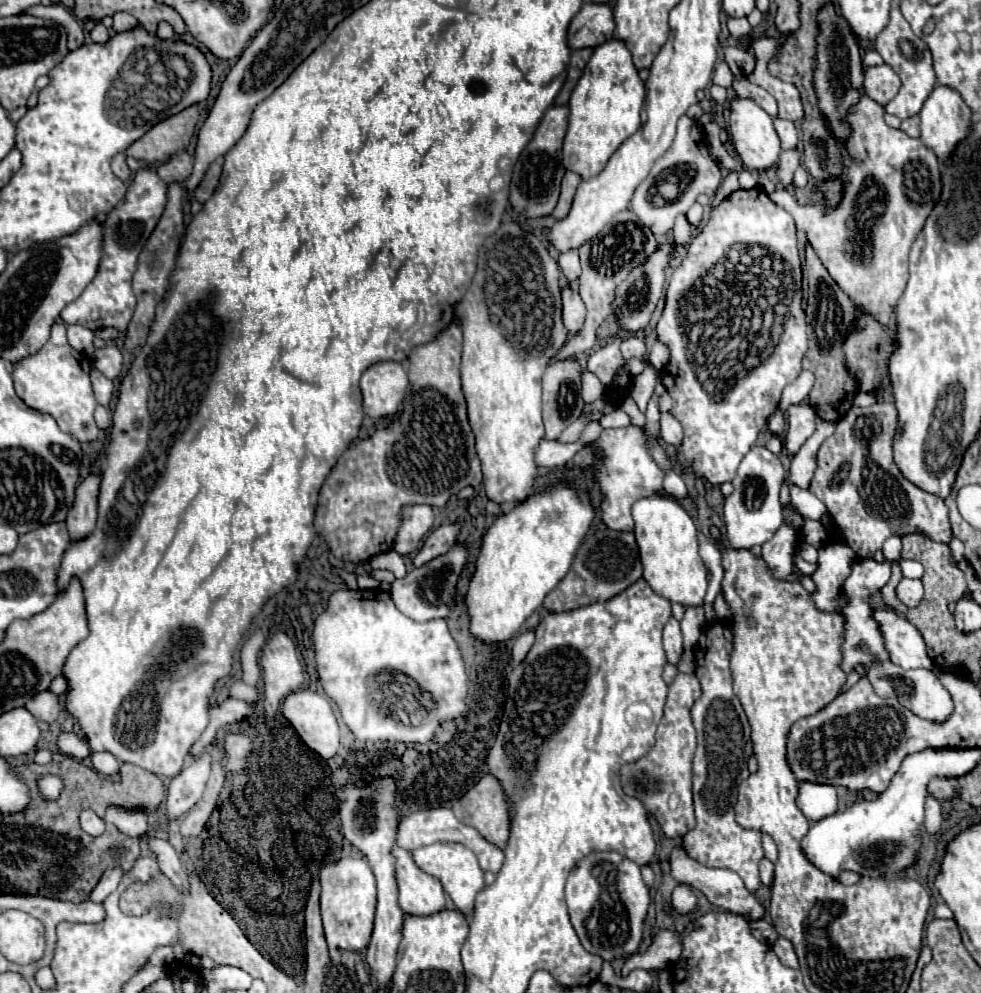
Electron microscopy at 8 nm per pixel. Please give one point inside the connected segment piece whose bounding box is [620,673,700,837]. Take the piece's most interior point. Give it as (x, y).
(662, 779)

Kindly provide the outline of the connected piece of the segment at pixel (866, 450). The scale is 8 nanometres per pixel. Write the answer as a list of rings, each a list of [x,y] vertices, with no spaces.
[[[888,399],[888,401],[878,401],[872,407],[852,407],[838,421],[834,435],[828,437],[818,449],[818,467],[814,471],[808,491],[812,491],[828,507],[828,513],[832,515],[834,523],[844,531],[844,539],[856,551],[860,559],[874,557],[874,553],[882,549],[882,543],[890,535],[902,537],[908,533],[922,533],[924,537],[938,541],[938,543],[952,541],[948,507],[944,499],[922,491],[920,487],[910,483],[896,467],[892,459],[892,437],[894,435],[896,435],[896,407]]]

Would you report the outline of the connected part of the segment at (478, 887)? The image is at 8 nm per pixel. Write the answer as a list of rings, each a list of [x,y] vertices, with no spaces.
[[[434,843],[434,845],[428,845],[428,847],[414,849],[412,855],[414,855],[416,865],[424,873],[436,877],[442,883],[444,891],[454,901],[454,905],[466,917],[470,917],[474,913],[474,897],[484,889],[484,871],[480,869],[476,855],[468,847],[464,847],[460,843]]]

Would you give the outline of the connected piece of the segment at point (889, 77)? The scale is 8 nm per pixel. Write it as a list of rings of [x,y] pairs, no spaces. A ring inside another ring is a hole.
[[[888,65],[868,67],[864,71],[862,89],[870,99],[874,99],[878,105],[884,107],[888,101],[892,101],[896,97],[898,89],[900,89],[900,77],[896,77],[892,67],[888,67]]]

